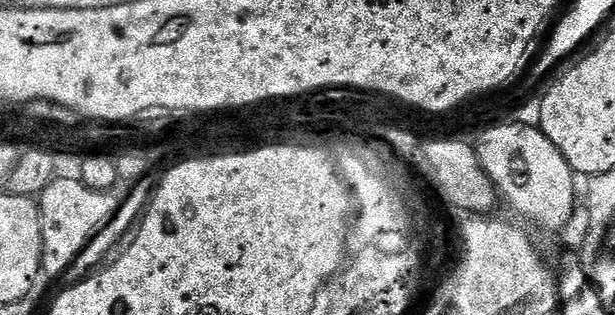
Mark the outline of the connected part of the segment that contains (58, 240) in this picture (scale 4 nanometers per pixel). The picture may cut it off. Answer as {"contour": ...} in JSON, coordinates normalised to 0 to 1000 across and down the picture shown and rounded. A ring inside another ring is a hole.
{"contour":[[[124,559],[99,562],[80,578],[63,619],[67,657],[67,717],[70,721],[70,810],[67,867],[72,876],[93,879],[122,841],[128,813],[185,686],[193,660],[190,613],[154,606],[141,594]]]}

